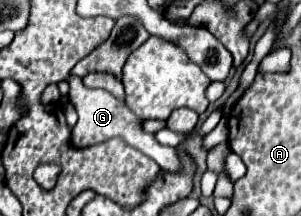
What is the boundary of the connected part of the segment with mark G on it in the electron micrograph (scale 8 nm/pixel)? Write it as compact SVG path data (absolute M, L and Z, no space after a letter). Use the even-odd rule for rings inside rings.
M74 75L68 77L68 85L70 85L70 95L72 95L72 105L76 107L78 117L80 117L80 121L74 125L72 137L70 137L70 141L76 149L86 149L86 147L92 147L92 145L98 145L98 143L118 137L118 139L126 141L128 145L140 149L144 155L154 159L160 167L166 167L168 171L174 171L178 167L178 159L172 157L172 155L176 155L176 149L164 147L154 139L154 135L144 133L140 129L140 121L128 111L126 105L118 103L116 97L112 97L110 92L104 89L86 89L82 78Z

